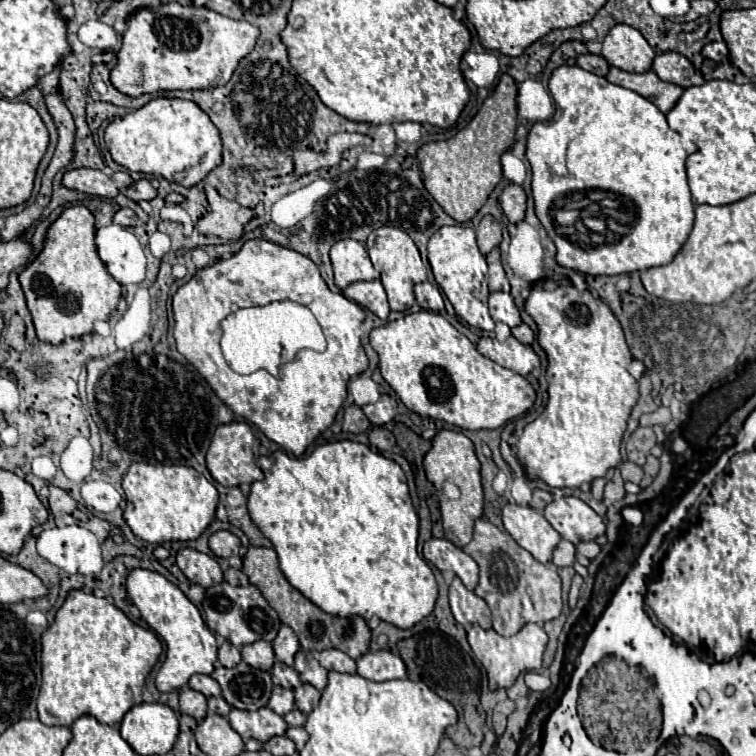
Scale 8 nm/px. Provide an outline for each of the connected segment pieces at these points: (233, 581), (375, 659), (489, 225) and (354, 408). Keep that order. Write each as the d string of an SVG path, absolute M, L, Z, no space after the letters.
M228 569L228 571L224 573L224 579L226 579L230 585L248 585L248 577L246 577L242 571L238 571L238 569Z
M368 651L358 661L358 675L370 681L406 679L406 665L390 651Z
M486 215L480 221L478 229L476 229L476 237L478 237L478 247L480 247L482 255L488 255L490 249L494 249L496 245L500 245L500 241L502 241L500 223L492 215Z
M350 405L344 411L342 429L350 431L350 433L364 433L364 431L370 429L370 421L368 421L368 417L362 413L362 409L358 405Z

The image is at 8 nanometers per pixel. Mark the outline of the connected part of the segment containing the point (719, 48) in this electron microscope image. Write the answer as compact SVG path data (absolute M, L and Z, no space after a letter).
M708 43L704 49L702 49L702 55L712 59L712 61L718 61L718 63L724 63L728 61L728 47L726 43Z

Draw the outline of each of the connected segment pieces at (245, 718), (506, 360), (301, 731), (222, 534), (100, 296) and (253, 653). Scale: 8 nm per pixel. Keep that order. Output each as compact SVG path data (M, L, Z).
M262 707L258 711L232 709L228 721L232 729L238 731L244 739L258 739L262 743L266 743L270 737L284 735L284 731L288 729L286 721L268 707Z
M508 337L506 341L498 341L498 339L480 339L480 343L476 345L478 351L492 359L494 363L516 371L518 375L528 375L534 367L540 365L540 357L534 353L534 349L530 345L522 345L518 339Z
M290 727L286 731L286 737L290 737L298 749L302 749L302 745L306 745L306 741L308 741L308 733L304 727Z
M216 531L210 537L210 551L216 557L224 557L224 559L228 559L232 555L238 555L240 539L236 535L232 535L230 531Z
M72 205L48 229L42 253L20 273L38 339L44 343L58 345L66 337L92 333L94 321L106 321L122 297L122 285L102 265L94 237L94 215L84 205Z
M256 641L242 647L242 659L256 669L270 671L274 665L274 649L268 641Z

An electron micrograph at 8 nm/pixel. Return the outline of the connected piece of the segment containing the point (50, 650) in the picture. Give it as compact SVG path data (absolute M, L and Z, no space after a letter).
M70 591L54 625L42 635L40 721L70 727L78 717L92 715L104 725L118 725L132 705L142 703L144 681L160 653L160 639L150 629L132 623L106 599Z

